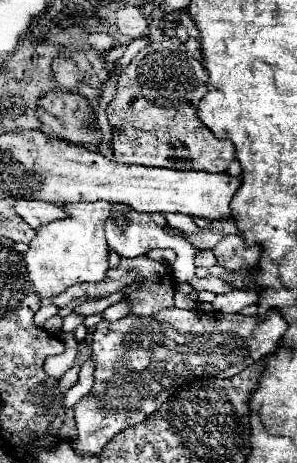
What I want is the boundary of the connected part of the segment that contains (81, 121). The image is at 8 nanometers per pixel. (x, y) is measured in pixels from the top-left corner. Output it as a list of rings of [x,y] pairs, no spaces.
[[[47,93],[39,103],[37,117],[43,123],[43,129],[53,137],[75,145],[89,145],[97,151],[103,143],[91,103],[77,93]]]

